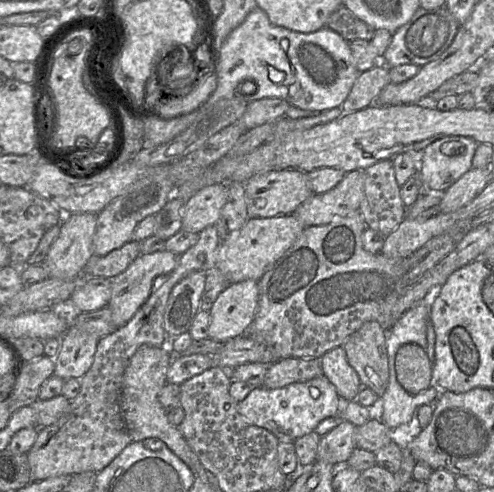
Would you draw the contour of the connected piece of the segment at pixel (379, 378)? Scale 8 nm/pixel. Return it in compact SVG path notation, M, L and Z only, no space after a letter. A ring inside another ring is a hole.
M370 321L354 332L342 346L346 351L349 364L357 372L360 382L379 397L383 396L389 384L387 334L388 331L385 331L378 322Z

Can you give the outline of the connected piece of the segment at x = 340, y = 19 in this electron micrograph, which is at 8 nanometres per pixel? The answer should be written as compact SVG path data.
M343 4L329 16L326 27L337 32L348 42L355 39L370 41L375 33L371 26L357 18Z

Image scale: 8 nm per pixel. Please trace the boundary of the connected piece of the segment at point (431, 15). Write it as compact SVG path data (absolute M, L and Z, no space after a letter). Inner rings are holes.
M446 6L432 10L419 7L412 18L392 34L381 63L387 67L403 64L415 64L421 67L435 60L450 46L459 27L459 23Z

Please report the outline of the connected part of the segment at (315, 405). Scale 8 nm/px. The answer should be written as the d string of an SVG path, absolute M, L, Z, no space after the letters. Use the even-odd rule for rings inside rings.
M321 375L307 382L296 382L278 389L267 389L264 387L254 388L245 399L237 403L237 411L242 415L246 422L265 428L270 431L279 442L294 442L310 432L313 432L317 425L328 417L341 415L341 407L346 401L342 399L336 388L326 376Z

